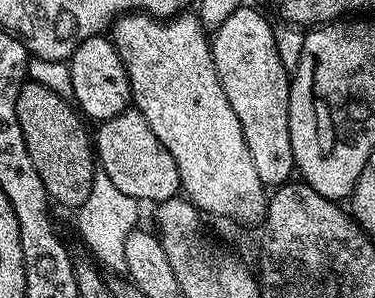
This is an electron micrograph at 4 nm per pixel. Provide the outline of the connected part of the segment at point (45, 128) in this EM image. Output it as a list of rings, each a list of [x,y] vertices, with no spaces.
[[[25,80],[18,91],[16,114],[18,127],[22,127],[22,139],[26,139],[26,151],[30,151],[34,171],[38,171],[38,179],[42,179],[42,187],[46,187],[49,198],[71,211],[78,210],[89,198],[98,168],[94,141],[85,118],[69,98],[30,80]]]

